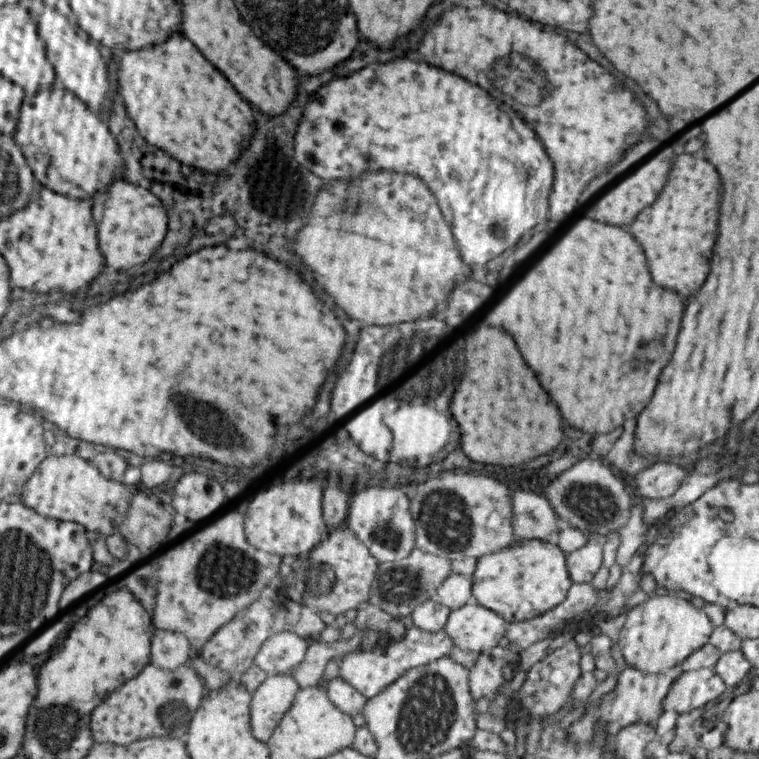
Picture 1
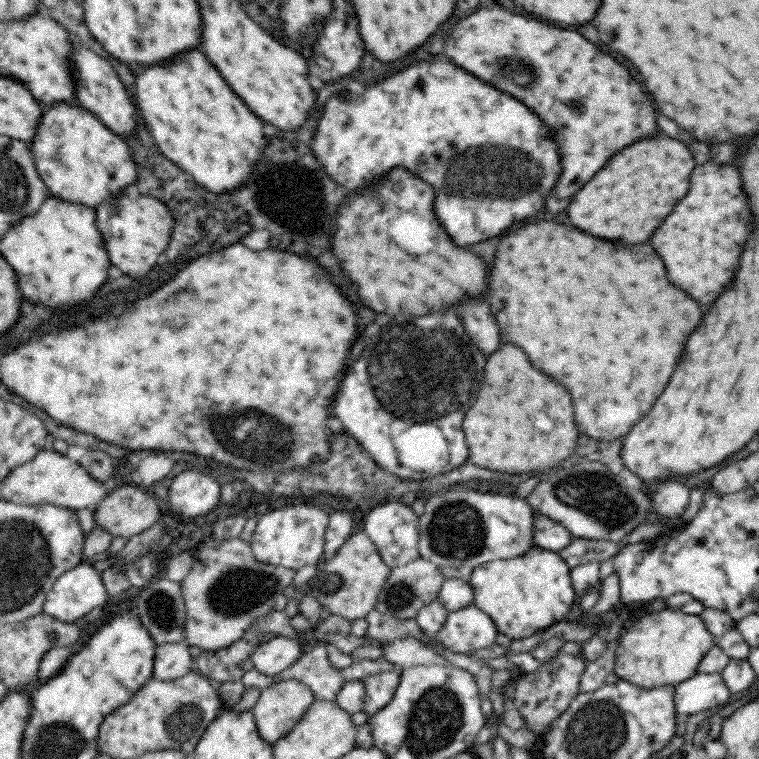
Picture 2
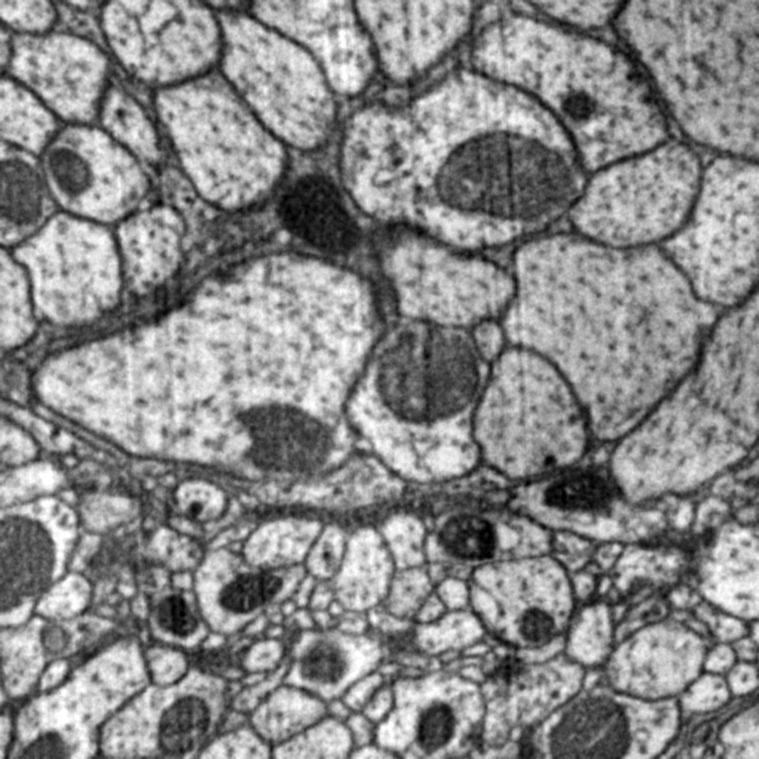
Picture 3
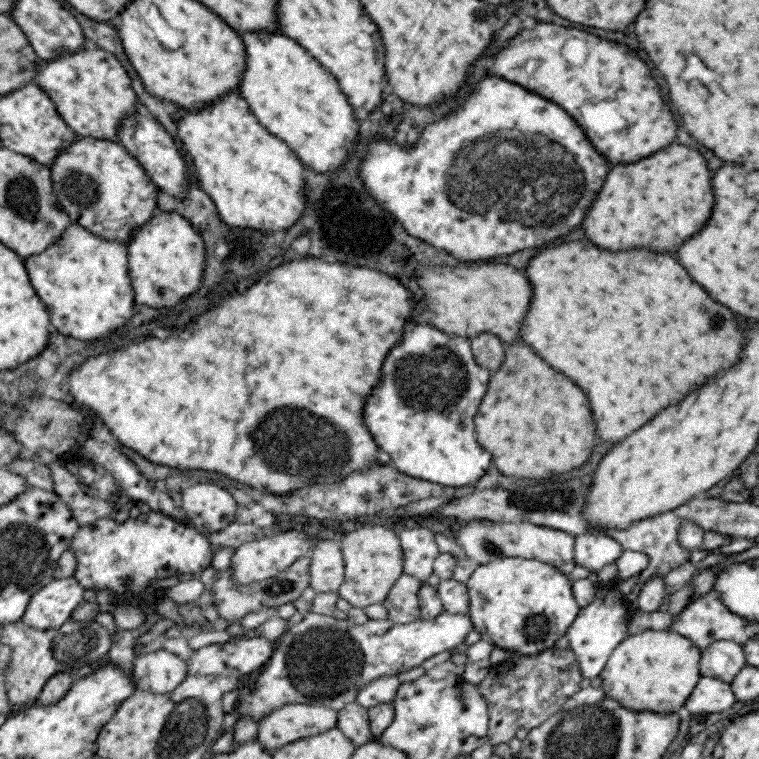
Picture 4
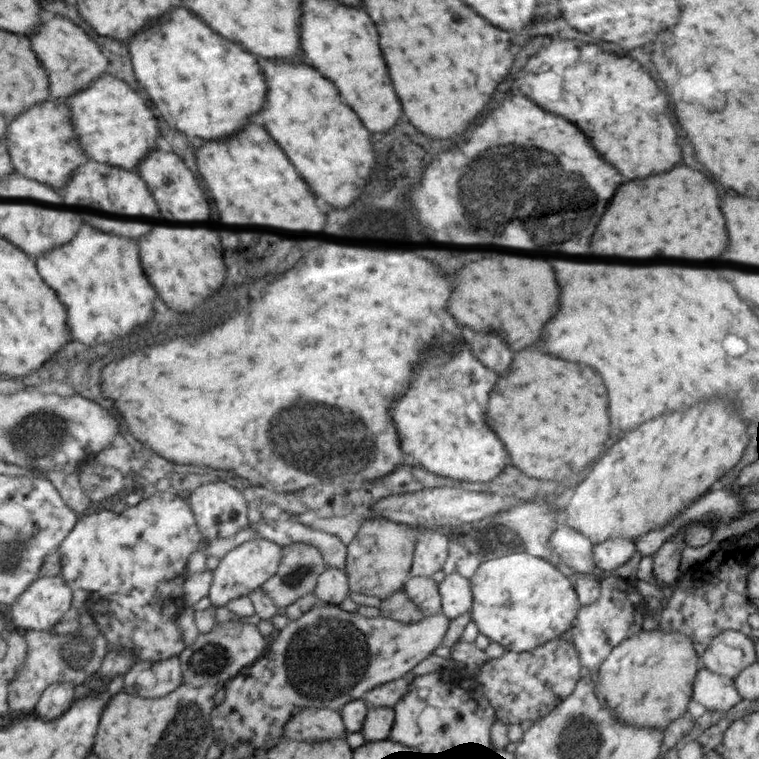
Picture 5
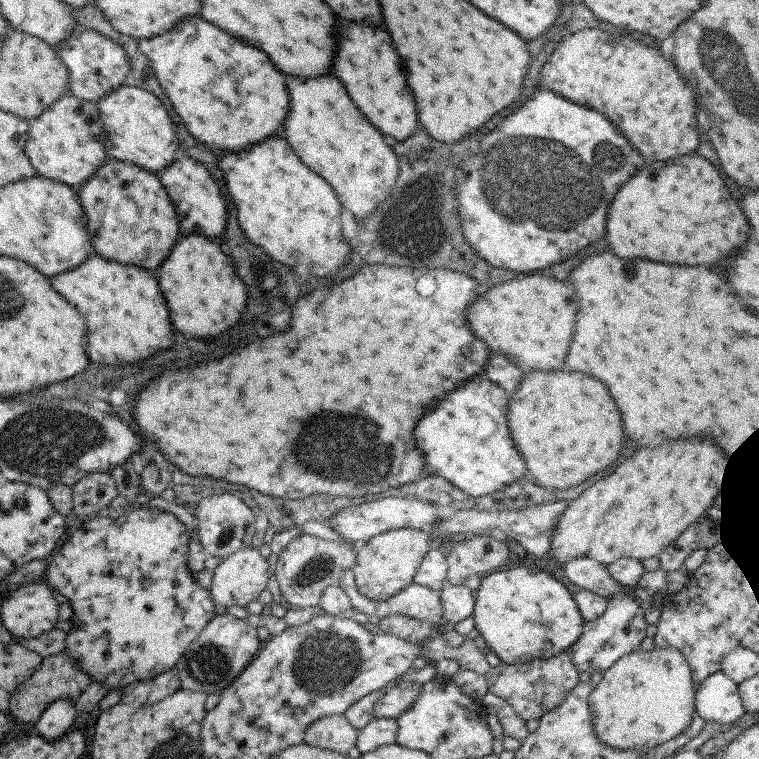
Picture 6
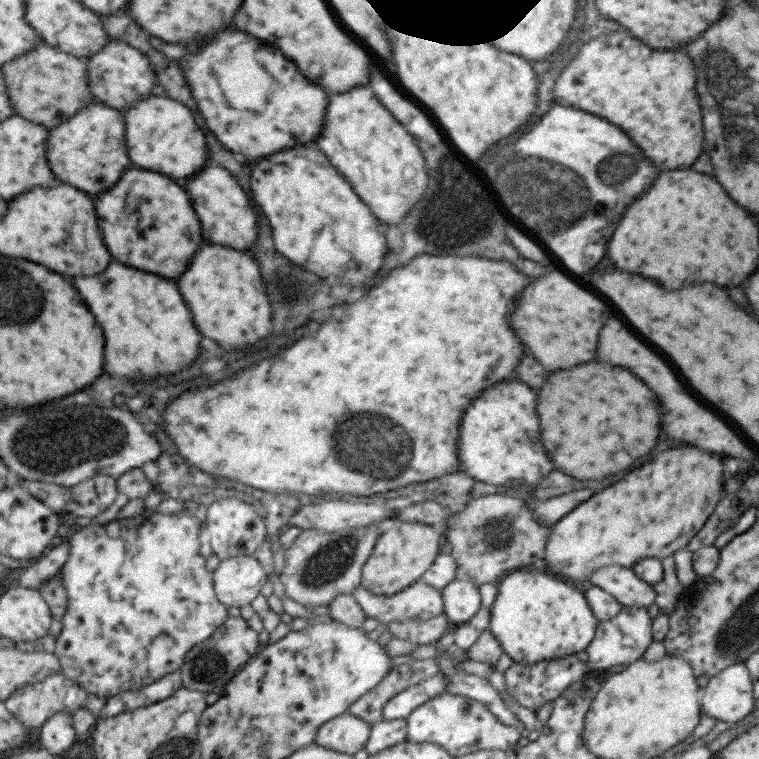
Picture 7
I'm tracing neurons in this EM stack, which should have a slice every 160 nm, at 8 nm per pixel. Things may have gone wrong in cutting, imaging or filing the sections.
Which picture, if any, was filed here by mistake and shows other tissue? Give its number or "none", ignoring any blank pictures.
none

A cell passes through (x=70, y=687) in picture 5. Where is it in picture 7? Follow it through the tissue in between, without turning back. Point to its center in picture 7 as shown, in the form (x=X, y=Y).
(x=59, y=736)

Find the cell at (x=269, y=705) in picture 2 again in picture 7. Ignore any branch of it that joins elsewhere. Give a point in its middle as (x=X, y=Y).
(x=349, y=734)

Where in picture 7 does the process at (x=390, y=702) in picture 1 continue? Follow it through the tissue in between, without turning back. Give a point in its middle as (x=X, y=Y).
(x=461, y=726)

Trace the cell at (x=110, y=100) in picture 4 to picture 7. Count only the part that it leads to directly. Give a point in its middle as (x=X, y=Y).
(x=164, y=137)

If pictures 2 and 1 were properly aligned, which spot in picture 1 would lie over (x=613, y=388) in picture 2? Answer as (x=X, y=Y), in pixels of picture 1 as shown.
(x=607, y=380)

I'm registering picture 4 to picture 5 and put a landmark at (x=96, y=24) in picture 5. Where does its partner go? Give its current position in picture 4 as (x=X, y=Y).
(x=97, y=15)

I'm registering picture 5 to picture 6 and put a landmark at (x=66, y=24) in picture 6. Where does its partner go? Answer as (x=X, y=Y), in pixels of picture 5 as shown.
(x=65, y=34)

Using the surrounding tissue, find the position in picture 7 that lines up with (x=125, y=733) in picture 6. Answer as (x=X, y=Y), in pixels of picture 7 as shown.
(x=127, y=731)

